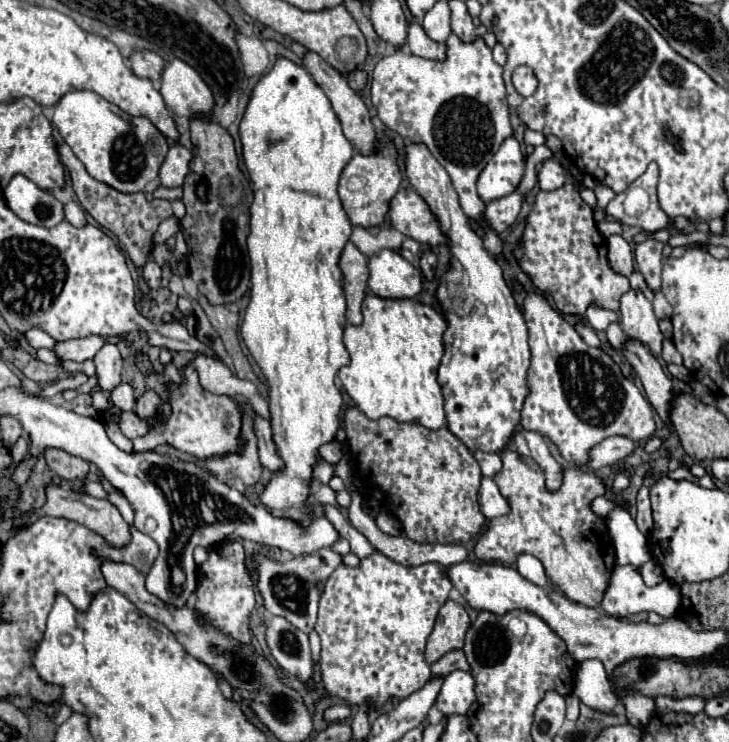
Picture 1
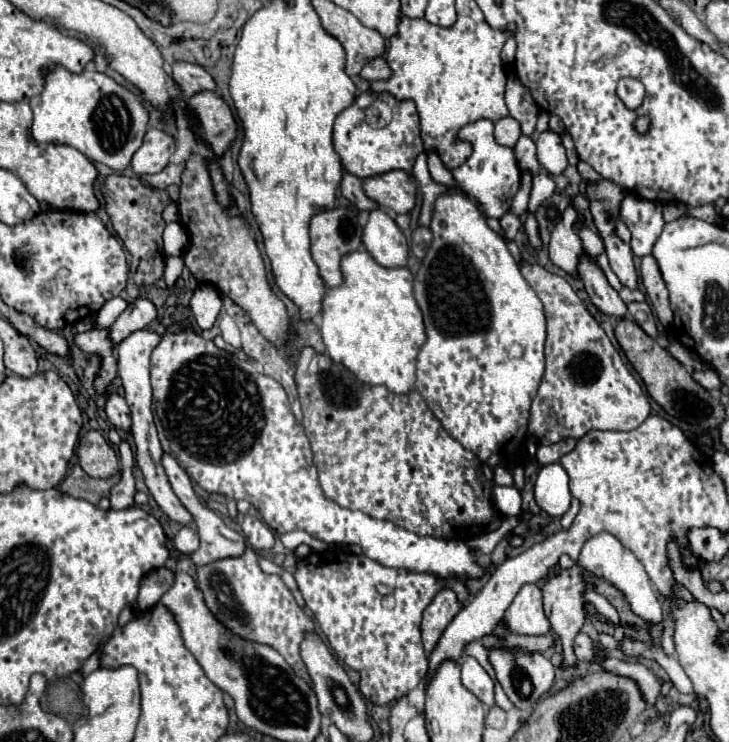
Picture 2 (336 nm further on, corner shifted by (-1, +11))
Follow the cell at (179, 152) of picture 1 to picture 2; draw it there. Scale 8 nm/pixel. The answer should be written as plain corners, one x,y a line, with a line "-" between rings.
148,129
142,147
132,155
130,167
134,169
136,175
158,173
168,165
168,159
174,153
174,149
176,145
170,135
158,129

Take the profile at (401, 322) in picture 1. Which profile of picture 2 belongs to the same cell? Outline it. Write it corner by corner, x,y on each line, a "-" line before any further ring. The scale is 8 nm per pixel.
368,251
346,253
340,261
344,283
326,289
320,335
332,361
342,363
362,383
384,385
392,393
408,393
416,381
416,355
426,341
422,313
412,293
408,267
382,267

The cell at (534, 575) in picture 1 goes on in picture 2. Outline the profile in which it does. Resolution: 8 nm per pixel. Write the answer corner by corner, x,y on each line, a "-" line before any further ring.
494,487
494,505
504,515
518,515
522,509
522,497
516,487

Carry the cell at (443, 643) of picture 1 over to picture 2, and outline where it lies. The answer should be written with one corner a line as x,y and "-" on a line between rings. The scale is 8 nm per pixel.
442,589
436,593
432,603
424,609
424,619
420,625
424,651
430,655
430,651
436,647
440,635
448,627
448,623
456,617
456,613
462,609
462,603
458,601
456,593
452,589

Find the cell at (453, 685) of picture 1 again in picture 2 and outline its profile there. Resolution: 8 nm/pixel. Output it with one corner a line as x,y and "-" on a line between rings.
466,657
466,661
462,663
462,685
470,689
484,705
494,705
494,679
474,657

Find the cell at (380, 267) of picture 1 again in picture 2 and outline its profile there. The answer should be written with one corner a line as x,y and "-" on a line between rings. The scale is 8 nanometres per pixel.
372,209
364,225
362,243
366,251
384,267
404,267
408,259
408,241
384,209

